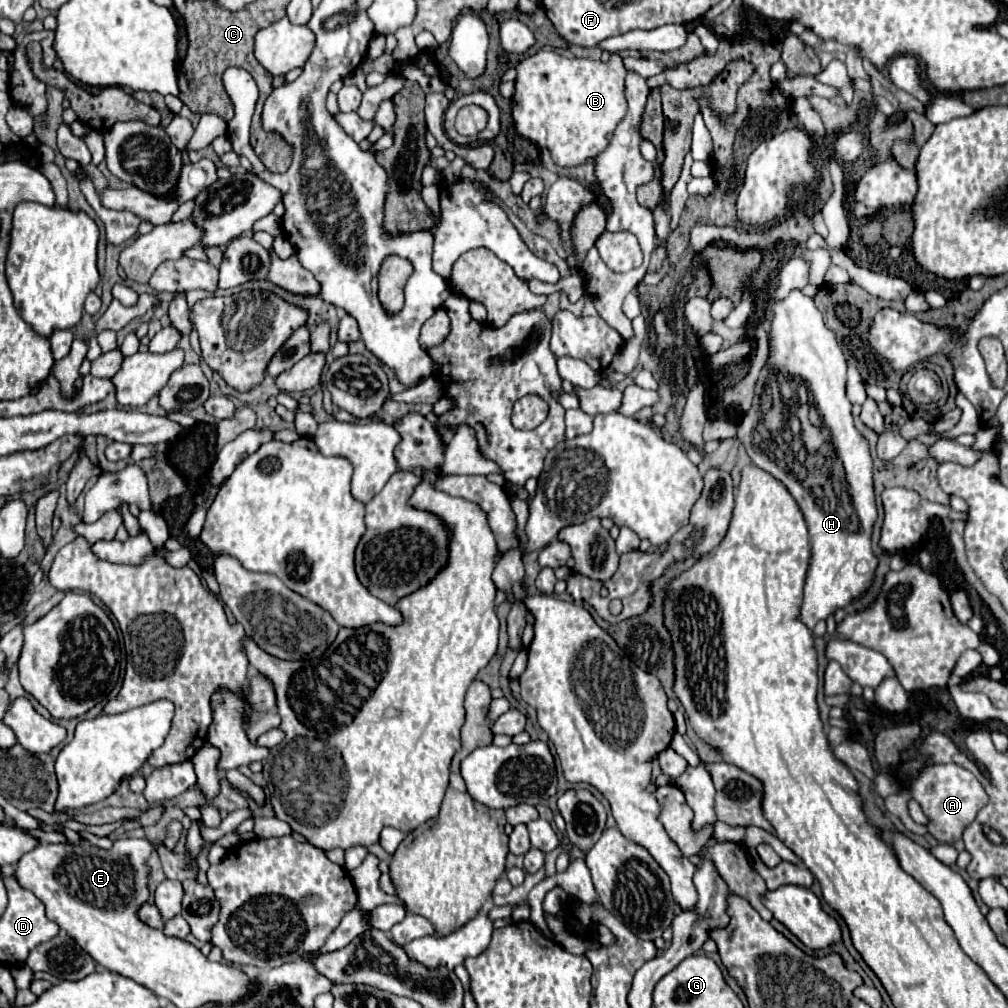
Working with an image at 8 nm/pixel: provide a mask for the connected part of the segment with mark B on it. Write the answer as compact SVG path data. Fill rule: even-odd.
M540 49L516 65L516 93L512 97L512 117L516 131L546 147L552 161L560 167L578 167L594 161L604 147L620 119L624 119L628 103L624 99L626 69L620 55L610 61L568 59L554 51Z

